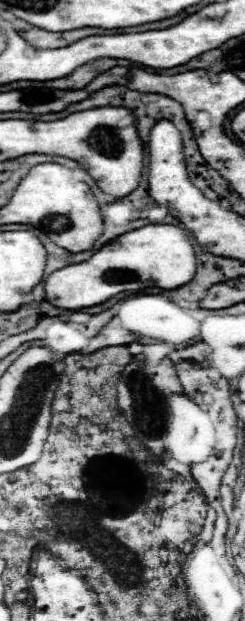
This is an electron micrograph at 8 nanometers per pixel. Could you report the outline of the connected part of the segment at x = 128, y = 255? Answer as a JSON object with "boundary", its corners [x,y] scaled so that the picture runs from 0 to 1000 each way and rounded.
{"boundary":[[[600,361],[478,380],[429,393],[355,422],[265,428],[184,451],[192,483],[257,499],[331,499],[355,493],[420,490],[486,470],[559,470],[592,461],[673,467],[731,464],[796,444],[796,406],[763,377],[698,361]]]}

